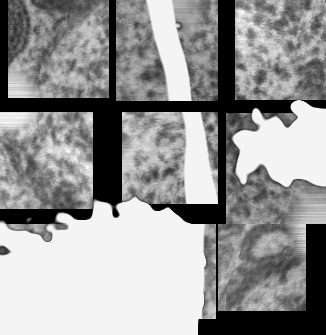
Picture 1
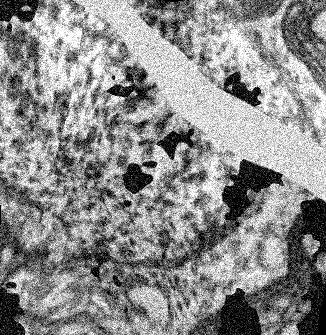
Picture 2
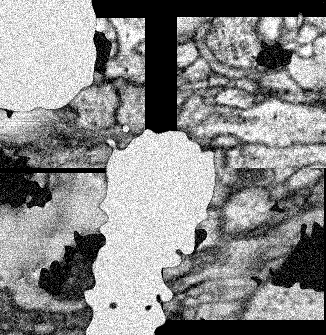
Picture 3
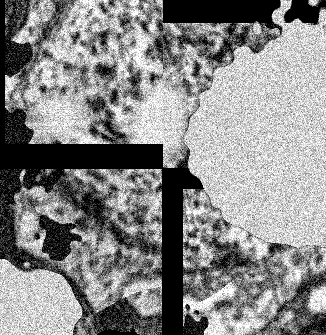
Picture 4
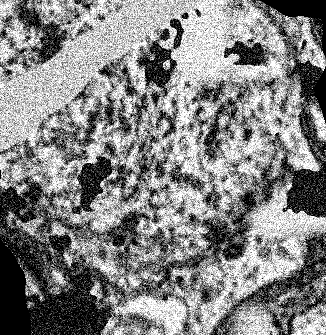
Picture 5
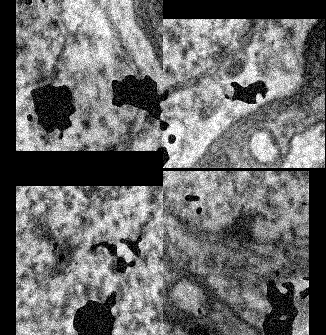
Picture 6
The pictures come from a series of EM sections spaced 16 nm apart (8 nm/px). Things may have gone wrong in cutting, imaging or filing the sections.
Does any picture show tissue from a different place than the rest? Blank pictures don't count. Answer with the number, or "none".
3

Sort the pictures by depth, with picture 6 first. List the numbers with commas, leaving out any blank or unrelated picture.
6, 5, 1, 4, 2

